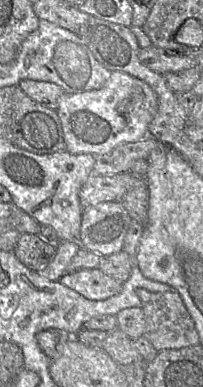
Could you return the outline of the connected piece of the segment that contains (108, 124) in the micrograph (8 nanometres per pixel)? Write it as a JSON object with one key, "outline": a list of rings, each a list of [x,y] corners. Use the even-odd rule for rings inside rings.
{"outline":[[[113,71],[98,90],[64,93],[56,112],[61,121],[66,151],[98,156],[121,144],[138,142],[147,137],[157,107],[158,96],[146,82],[127,73]]]}

